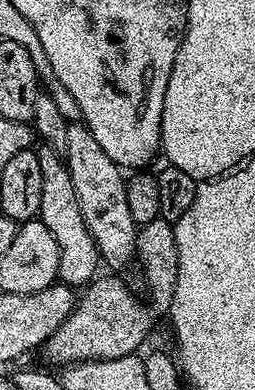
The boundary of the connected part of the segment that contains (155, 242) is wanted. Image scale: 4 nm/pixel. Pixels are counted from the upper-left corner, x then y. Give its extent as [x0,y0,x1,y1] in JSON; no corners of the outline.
[44,216,180,364]

